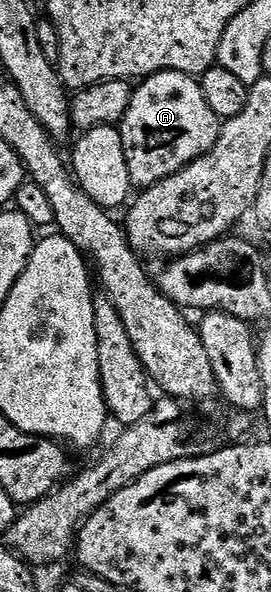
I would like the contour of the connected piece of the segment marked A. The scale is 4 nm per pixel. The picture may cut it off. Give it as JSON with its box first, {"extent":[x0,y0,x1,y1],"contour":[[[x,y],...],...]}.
{"extent":[118,72,221,190],"contour":[[[154,72],[140,84],[143,85],[131,93],[129,110],[125,110],[125,118],[118,129],[125,150],[125,162],[129,166],[129,178],[136,189],[142,190],[151,188],[158,180],[177,174],[204,156],[219,140],[221,121],[217,114],[213,114],[209,102],[205,102],[205,94],[201,94],[201,86],[196,77],[186,76],[183,72]]]}

